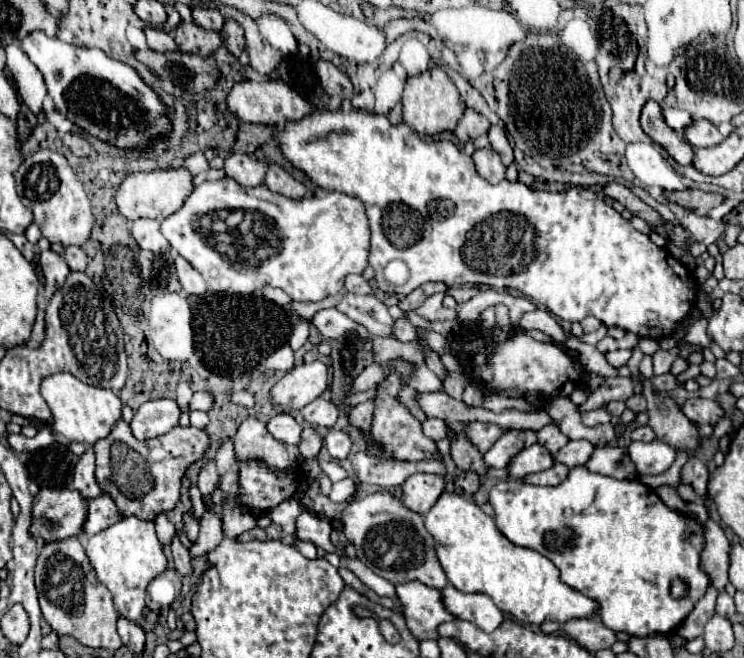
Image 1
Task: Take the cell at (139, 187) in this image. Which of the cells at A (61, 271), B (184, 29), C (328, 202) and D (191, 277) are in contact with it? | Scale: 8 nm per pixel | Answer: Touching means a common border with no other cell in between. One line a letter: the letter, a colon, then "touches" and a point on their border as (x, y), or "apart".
A: apart
B: apart
C: touches (180, 207)
D: apart

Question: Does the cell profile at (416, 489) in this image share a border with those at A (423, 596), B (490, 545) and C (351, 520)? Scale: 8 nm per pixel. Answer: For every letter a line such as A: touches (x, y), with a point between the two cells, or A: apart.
A: apart
B: touches (435, 503)
C: touches (409, 508)

